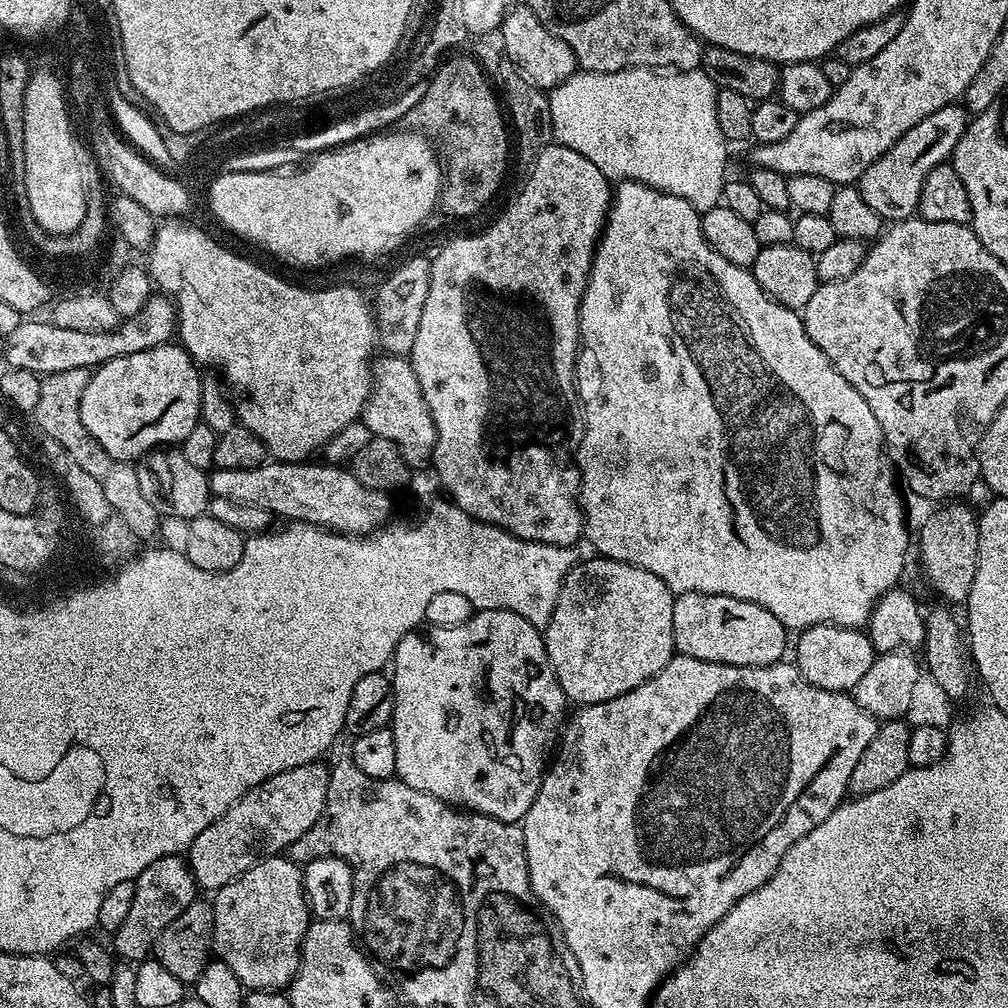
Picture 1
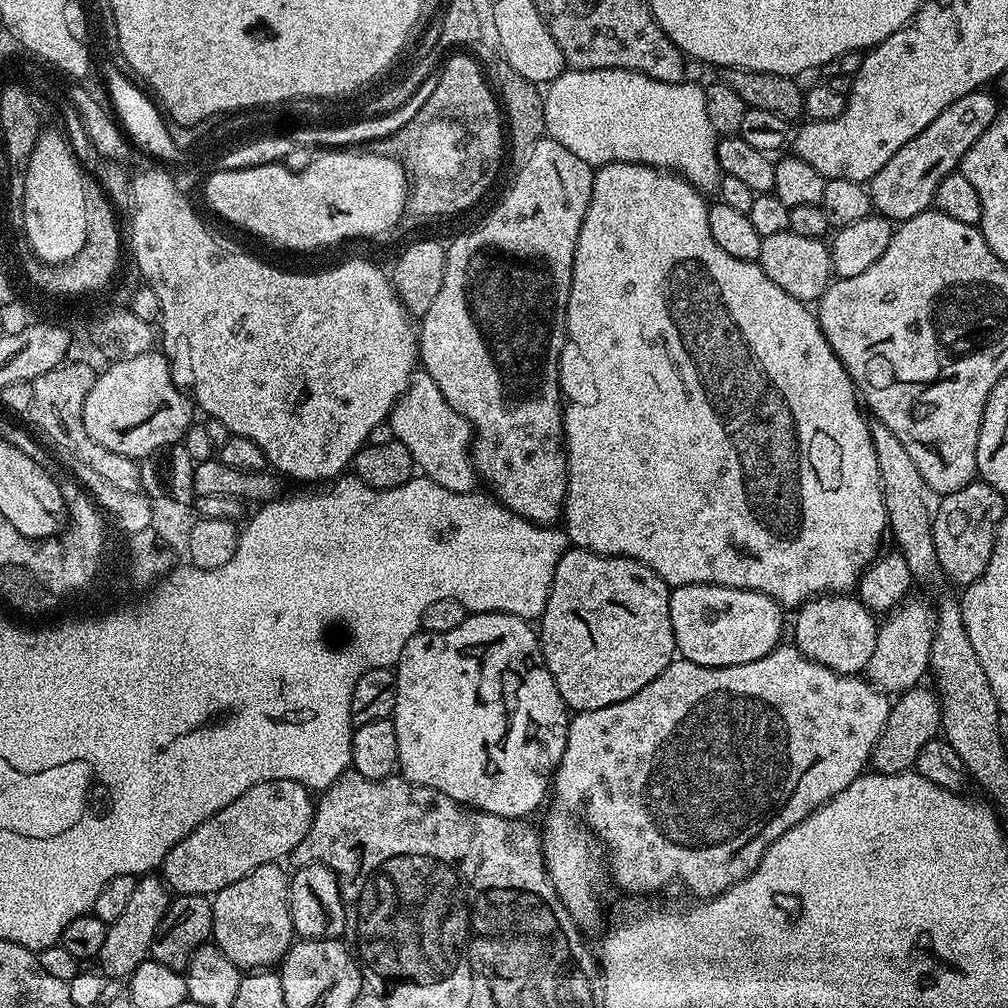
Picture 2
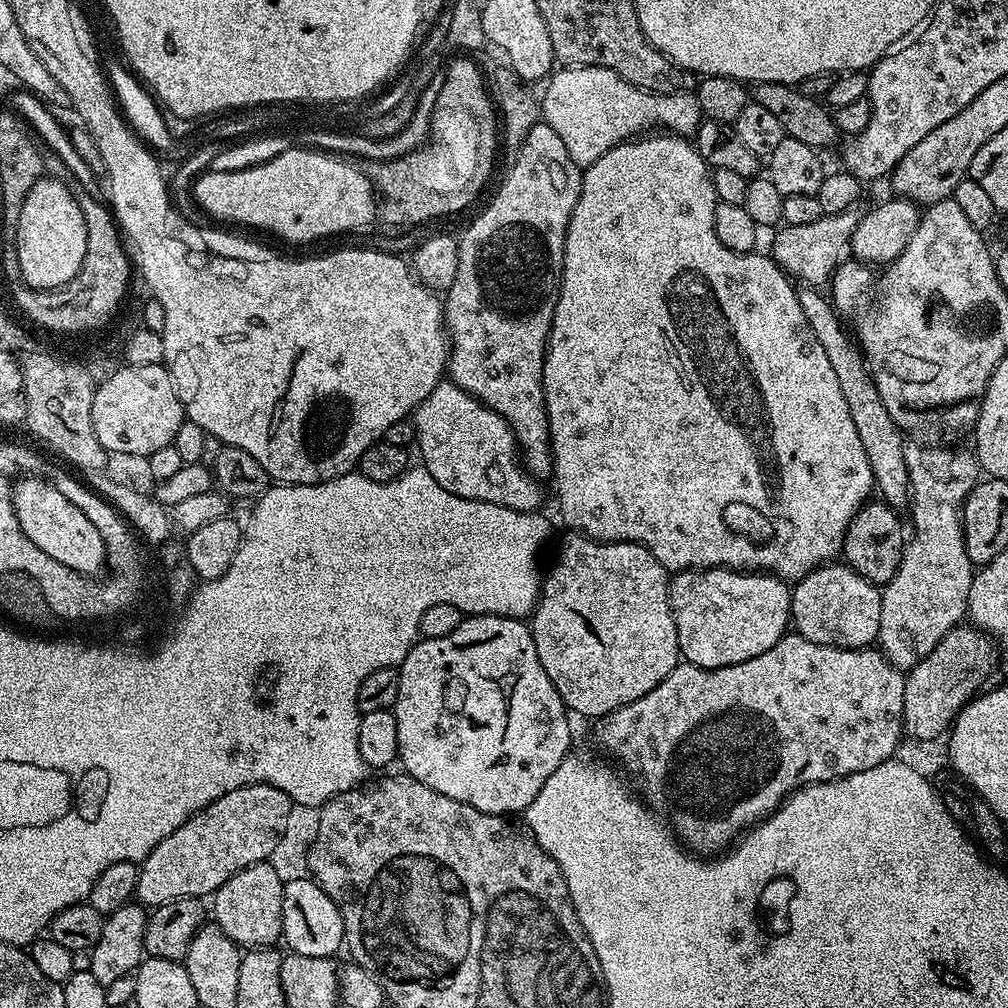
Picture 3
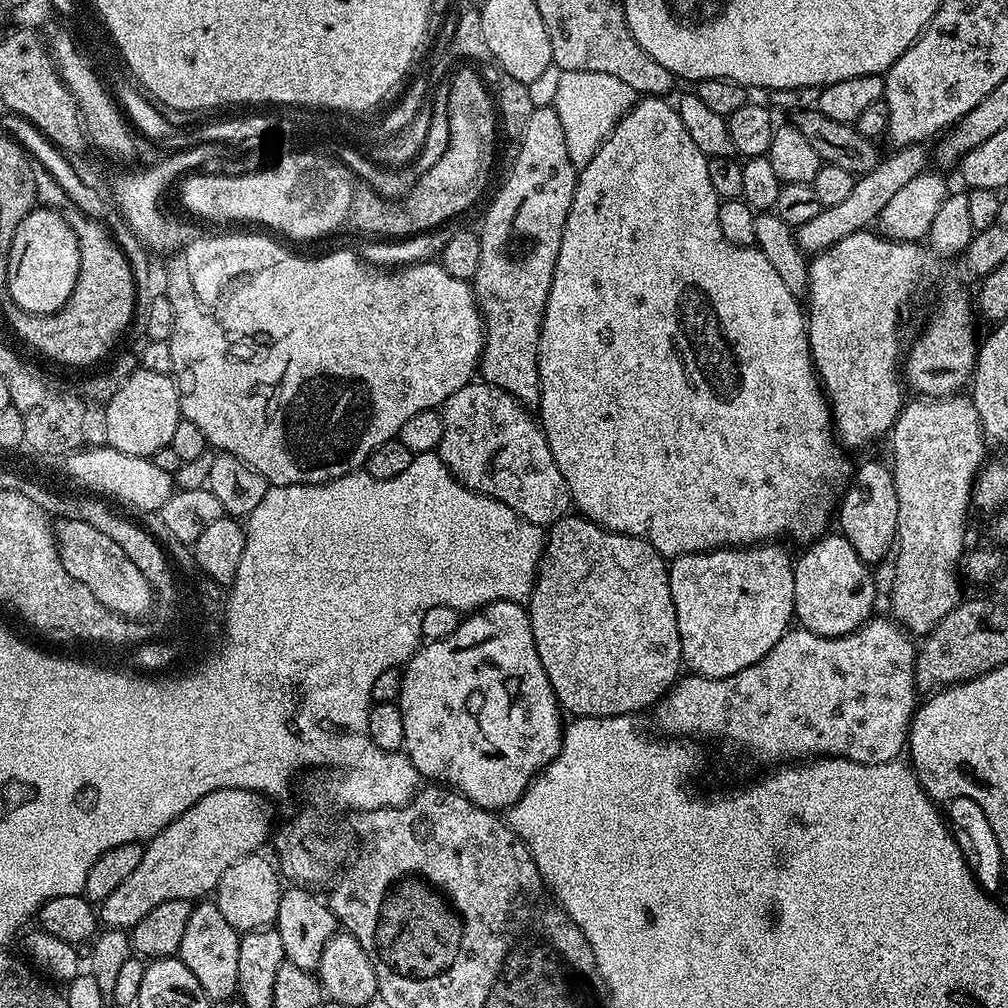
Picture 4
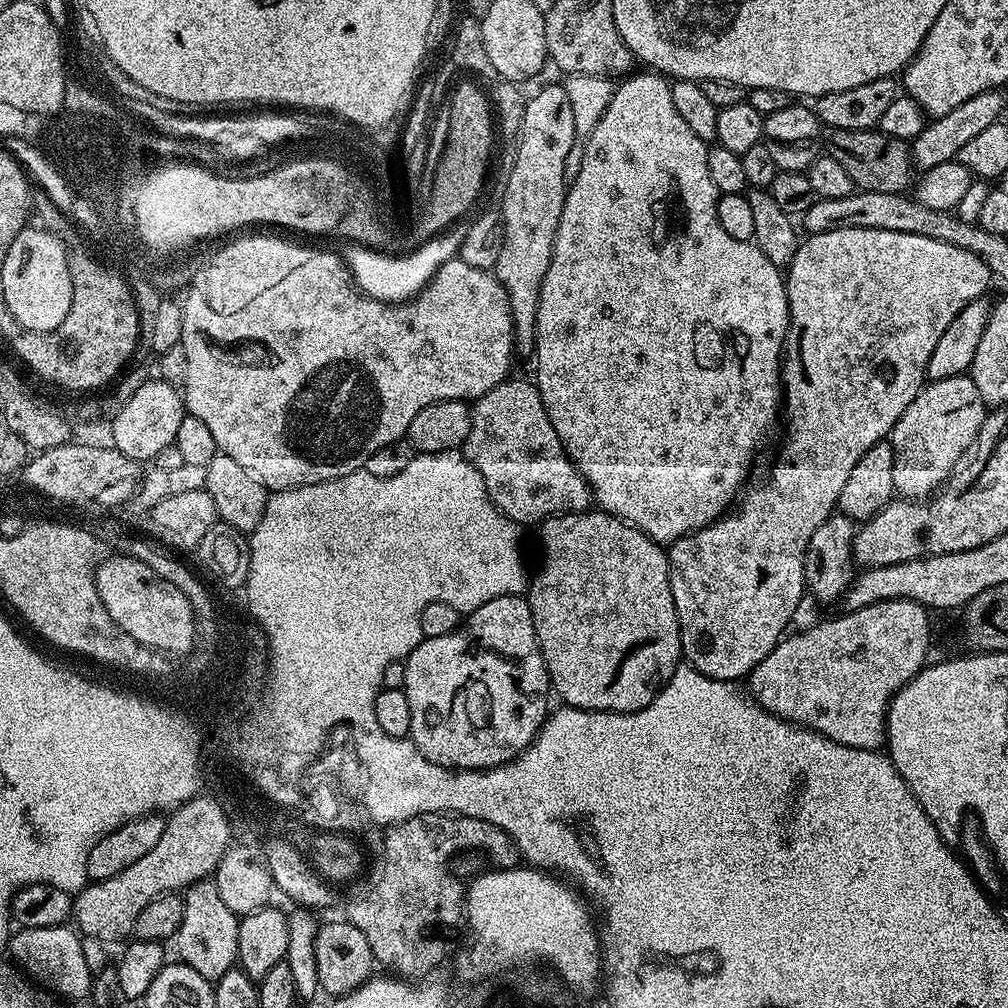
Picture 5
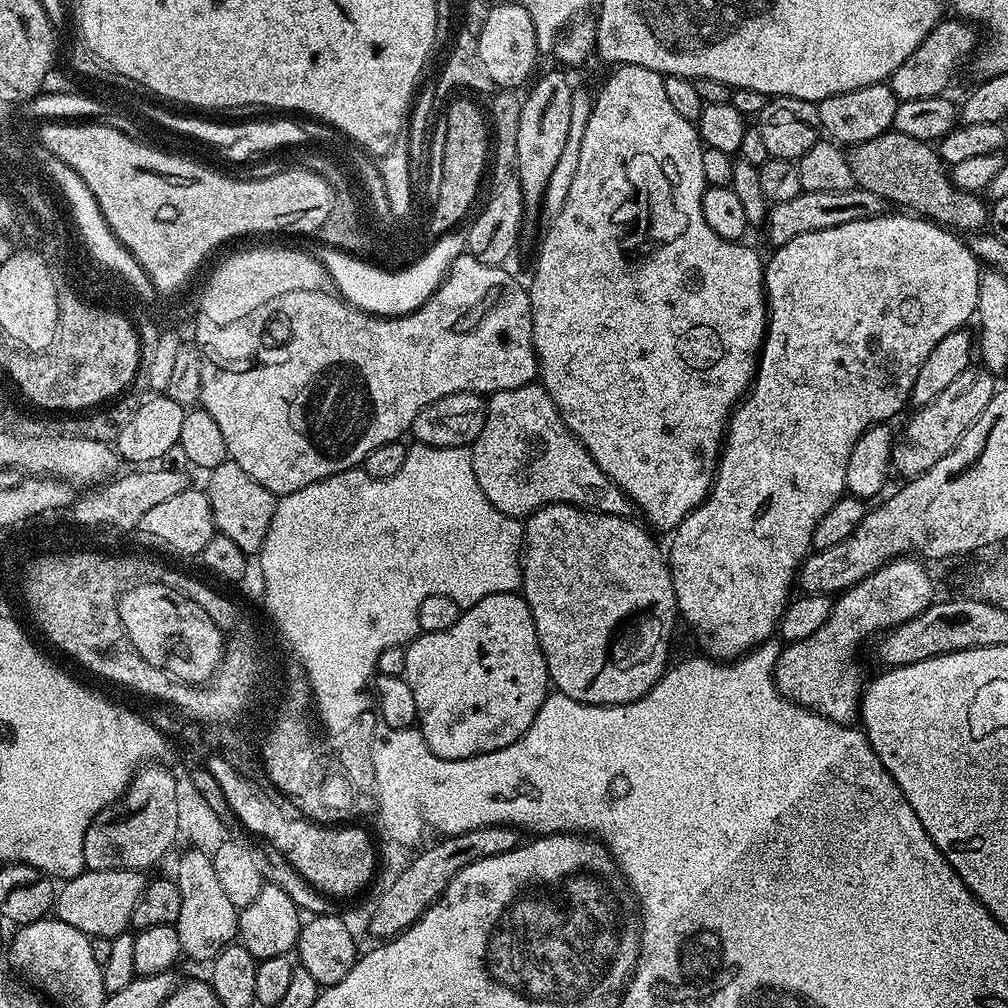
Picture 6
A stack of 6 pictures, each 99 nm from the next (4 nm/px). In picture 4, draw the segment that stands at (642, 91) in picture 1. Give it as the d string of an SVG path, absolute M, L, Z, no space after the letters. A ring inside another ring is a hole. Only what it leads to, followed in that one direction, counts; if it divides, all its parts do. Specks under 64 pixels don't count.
M586 70L560 72L556 80L554 107L562 118L562 134L566 134L566 154L579 169L584 168L600 148L600 143L618 126L618 122L634 107L638 93L614 74L598 74Z

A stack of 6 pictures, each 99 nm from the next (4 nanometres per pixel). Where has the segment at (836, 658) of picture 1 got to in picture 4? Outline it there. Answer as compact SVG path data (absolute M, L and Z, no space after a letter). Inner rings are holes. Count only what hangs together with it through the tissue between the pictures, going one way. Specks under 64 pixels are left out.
M825 534L813 539L812 544L794 560L794 616L799 627L819 636L849 636L858 630L867 620L873 619L872 607L876 604L876 580L872 577L873 569L850 546L843 534Z

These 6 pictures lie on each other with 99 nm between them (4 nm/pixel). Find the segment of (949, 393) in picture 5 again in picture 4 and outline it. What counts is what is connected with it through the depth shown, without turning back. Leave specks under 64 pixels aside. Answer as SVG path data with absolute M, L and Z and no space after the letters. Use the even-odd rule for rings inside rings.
M953 394L912 399L905 403L890 433L890 467L894 490L898 490L898 530L894 548L896 577L892 580L890 616L905 632L923 638L931 632L934 625L942 622L942 618L946 618L946 614L950 614L950 610L957 608L962 599L958 569L966 555L964 531L968 528L968 520L964 515L972 508L972 485L976 483L976 476L986 460L986 441L971 395Z

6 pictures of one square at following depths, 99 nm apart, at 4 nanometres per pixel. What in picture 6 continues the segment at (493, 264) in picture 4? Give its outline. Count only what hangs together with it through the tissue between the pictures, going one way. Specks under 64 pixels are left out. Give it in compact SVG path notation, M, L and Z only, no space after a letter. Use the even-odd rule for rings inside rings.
M563 71L560 72L548 72L540 81L537 79L527 89L528 97L525 95L522 100L522 122L518 122L514 176L524 195L524 207L528 210L539 209L543 205L550 174L554 172L554 166L558 166L562 150L570 146L570 102L574 85L563 76Z

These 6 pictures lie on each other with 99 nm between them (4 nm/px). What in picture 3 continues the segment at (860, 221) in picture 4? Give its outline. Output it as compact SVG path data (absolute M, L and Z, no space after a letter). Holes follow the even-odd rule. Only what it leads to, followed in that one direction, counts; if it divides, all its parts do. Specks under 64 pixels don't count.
M854 207L850 210L842 210L842 214L820 216L818 222L809 222L807 226L784 224L775 233L777 236L772 240L770 255L776 265L793 281L799 282L801 285L827 285L832 279L832 273L844 263L849 255L851 235L854 234L861 215L861 209Z

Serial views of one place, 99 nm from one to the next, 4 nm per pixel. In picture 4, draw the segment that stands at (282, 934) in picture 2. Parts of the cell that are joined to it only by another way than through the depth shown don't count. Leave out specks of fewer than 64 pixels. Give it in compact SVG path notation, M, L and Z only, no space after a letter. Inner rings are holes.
M253 854L234 862L234 866L222 874L214 893L214 903L237 932L257 932L259 928L275 925L281 891L282 876L277 865L271 859L268 861L264 854Z

